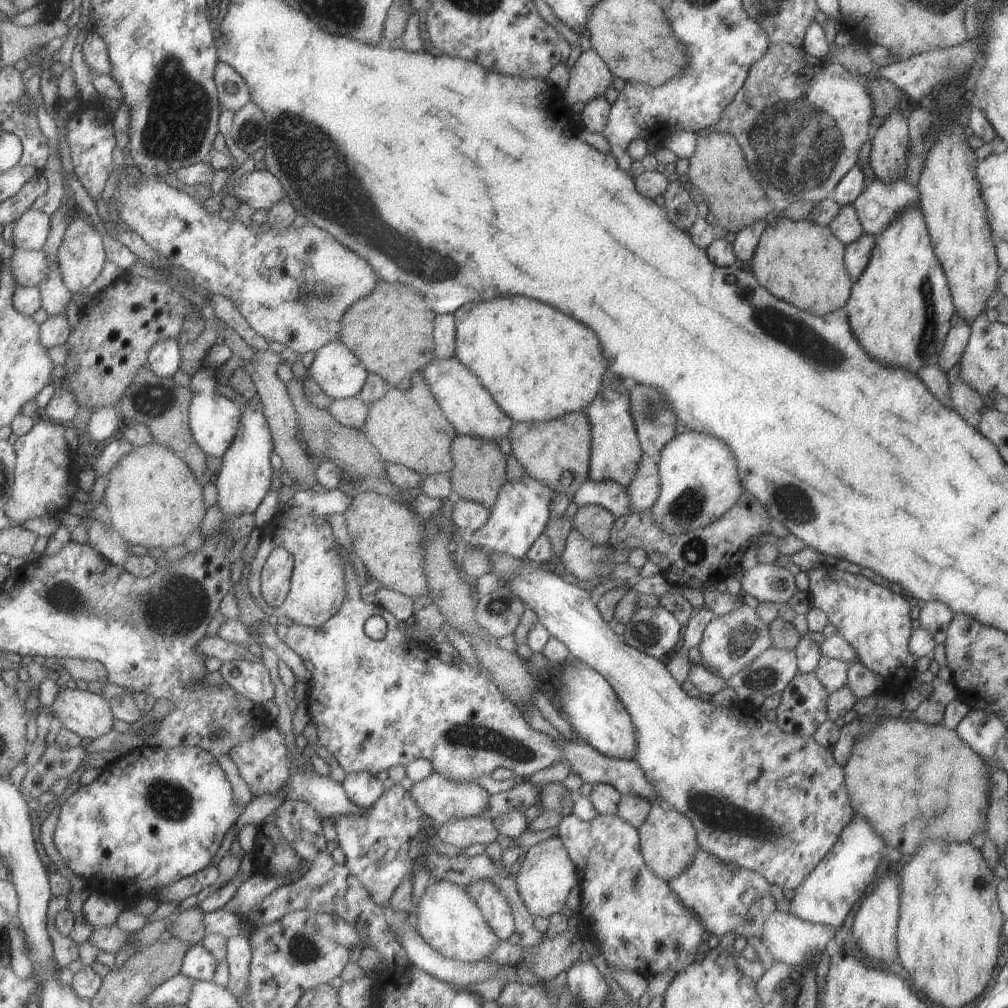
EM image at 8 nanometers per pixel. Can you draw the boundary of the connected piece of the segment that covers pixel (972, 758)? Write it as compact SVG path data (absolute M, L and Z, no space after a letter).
M884 714L878 715L878 717L880 720L875 722L875 726L867 734L863 734L861 740L853 742L851 754L845 762L845 766L842 766L843 784L845 784L845 790L849 794L852 811L861 814L871 824L871 828L875 830L875 834L879 834L883 838L885 845L897 848L906 858L917 852L919 844L925 842L925 838L931 838L931 840L939 838L939 840L945 840L945 842L959 842L961 844L961 842L969 842L974 834L983 835L986 832L987 808L989 808L989 800L987 800L987 794L989 794L989 782L987 782L989 767L971 750L968 744L961 740L961 737L955 733L956 729L945 728L943 725L921 724L914 718L904 720L899 716L888 717Z

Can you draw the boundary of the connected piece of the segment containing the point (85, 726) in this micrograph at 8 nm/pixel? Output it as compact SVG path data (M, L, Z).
M68 681L63 682L50 708L64 727L90 740L111 732L116 718L110 699L74 688Z

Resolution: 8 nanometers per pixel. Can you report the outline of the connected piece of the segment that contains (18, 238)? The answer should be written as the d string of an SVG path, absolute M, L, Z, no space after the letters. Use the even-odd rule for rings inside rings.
M27 210L14 223L13 242L16 248L44 250L51 235L51 215L41 210Z

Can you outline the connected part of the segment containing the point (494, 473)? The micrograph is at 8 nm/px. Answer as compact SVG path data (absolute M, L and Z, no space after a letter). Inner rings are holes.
M459 435L452 446L452 454L456 463L455 470L451 473L454 485L452 490L455 496L461 499L480 502L493 510L501 490L507 484L507 457L503 454L497 440L483 440L481 436Z

